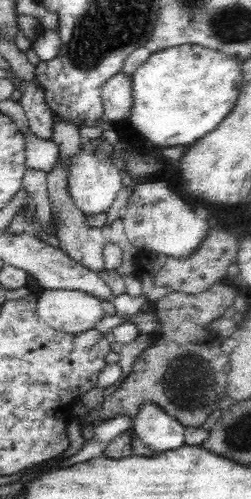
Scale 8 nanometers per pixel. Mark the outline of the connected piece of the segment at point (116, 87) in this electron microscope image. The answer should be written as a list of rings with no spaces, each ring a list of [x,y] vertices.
[[[121,71],[103,83],[101,95],[104,114],[102,119],[109,124],[126,121],[133,107],[132,80]]]

